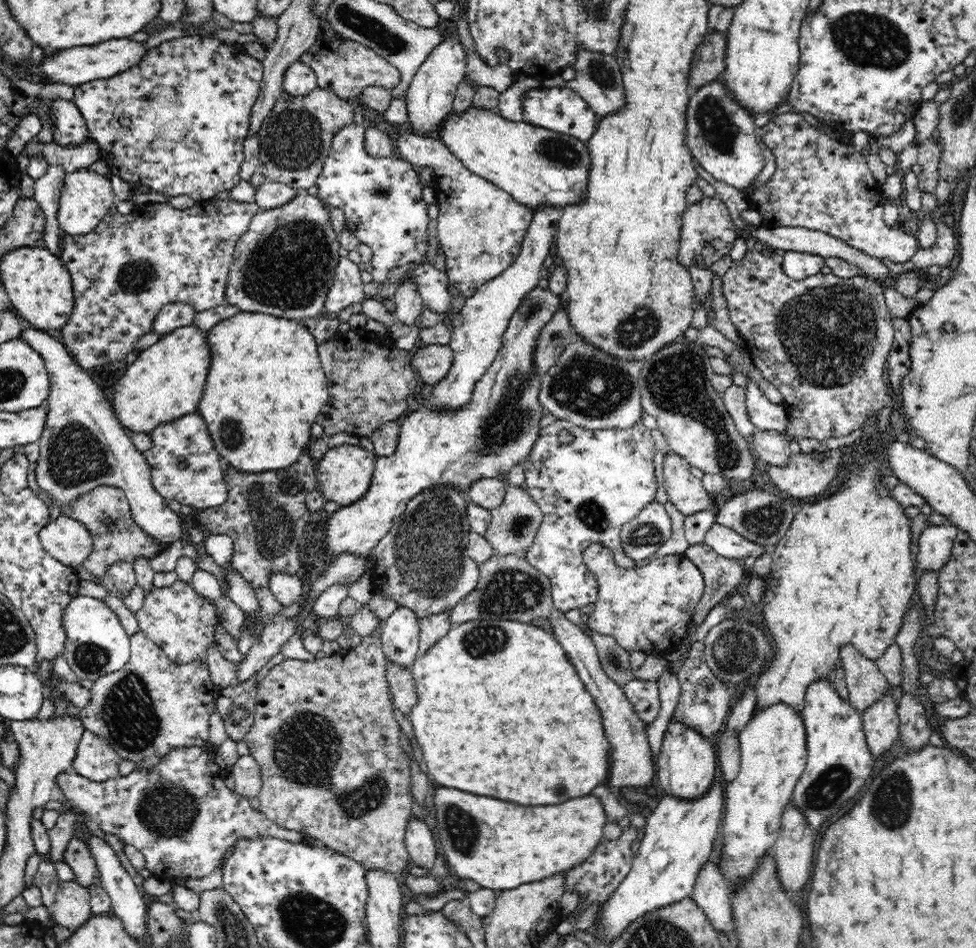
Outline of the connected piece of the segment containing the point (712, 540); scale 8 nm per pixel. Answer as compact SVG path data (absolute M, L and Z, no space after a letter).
M718 521L706 532L704 541L720 556L739 560L743 560L746 556L758 557L766 547L750 542L740 533L718 523Z

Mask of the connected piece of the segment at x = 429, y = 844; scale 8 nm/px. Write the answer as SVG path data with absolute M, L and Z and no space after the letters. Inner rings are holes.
M411 819L406 831L406 847L412 862L418 868L432 868L436 853L433 834L424 821Z

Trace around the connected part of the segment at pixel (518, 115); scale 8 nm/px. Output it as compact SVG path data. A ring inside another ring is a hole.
M517 75L515 83L500 94L500 104L498 104L498 113L504 118L513 121L522 121L522 104L524 98L530 90L536 90L545 86L543 80L535 79L530 76Z

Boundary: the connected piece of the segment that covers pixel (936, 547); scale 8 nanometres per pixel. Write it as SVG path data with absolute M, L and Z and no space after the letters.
M954 523L927 526L919 538L919 552L916 556L917 568L921 571L932 569L939 571L951 555L954 539L959 528Z

